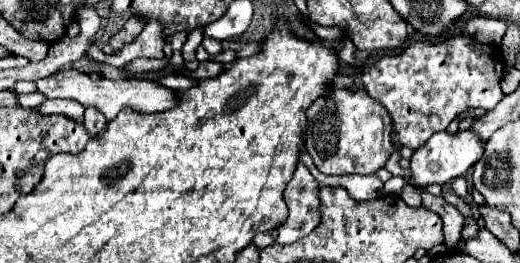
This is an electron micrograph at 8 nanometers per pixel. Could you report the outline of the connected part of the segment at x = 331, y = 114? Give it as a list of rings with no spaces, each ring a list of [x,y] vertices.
[[[328,86],[326,94],[316,100],[306,110],[308,128],[304,134],[304,148],[312,156],[316,168],[322,174],[374,174],[378,168],[382,168],[392,154],[394,146],[390,140],[392,134],[392,120],[382,104],[376,104],[364,90],[348,90],[348,88],[336,88]]]

